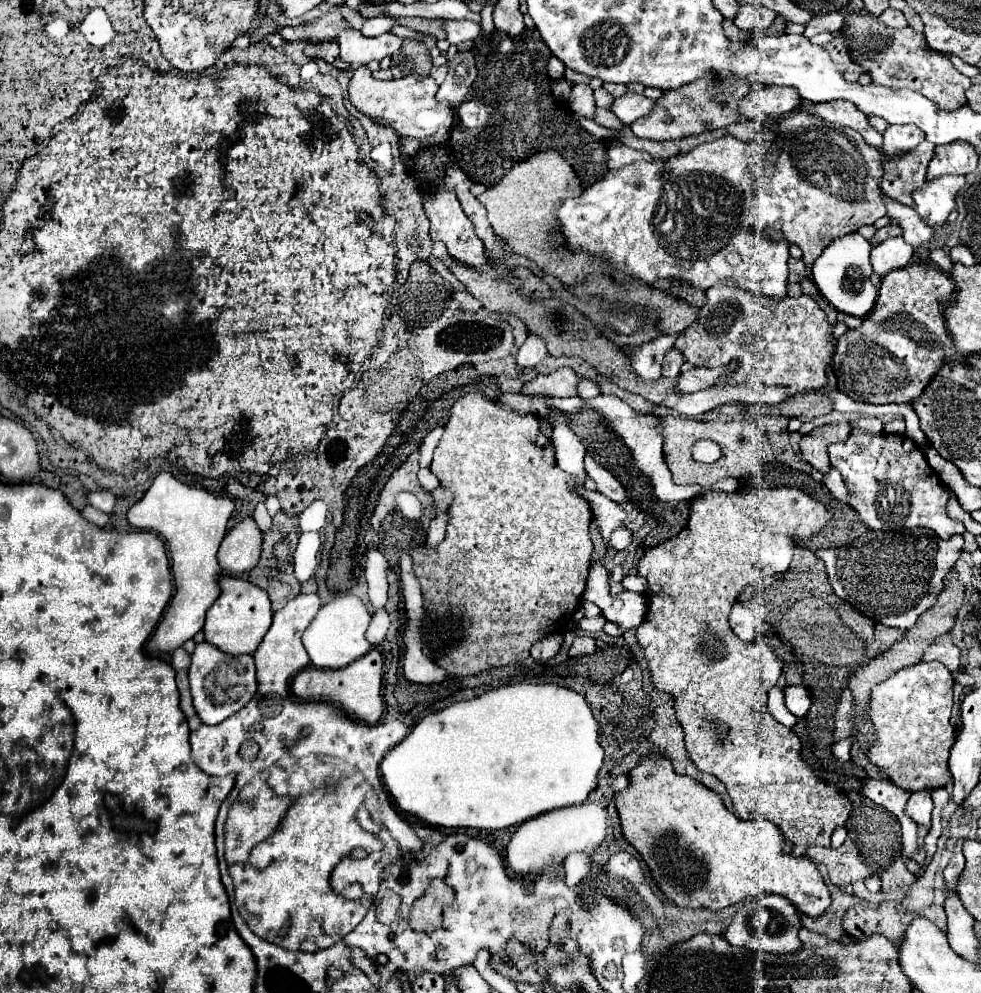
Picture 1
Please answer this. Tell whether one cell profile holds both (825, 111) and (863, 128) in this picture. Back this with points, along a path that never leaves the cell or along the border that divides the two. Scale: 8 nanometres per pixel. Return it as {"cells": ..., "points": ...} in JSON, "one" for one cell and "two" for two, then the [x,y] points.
{"cells":"one","points":[[844,118]]}

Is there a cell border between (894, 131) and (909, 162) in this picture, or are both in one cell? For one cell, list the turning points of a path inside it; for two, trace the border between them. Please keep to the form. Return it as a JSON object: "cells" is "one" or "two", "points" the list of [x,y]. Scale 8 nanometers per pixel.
{"cells":"two","points":[[881,154],[887,156],[903,155],[905,152],[912,151],[913,148],[916,148],[920,143],[922,143],[922,141],[925,140]]}

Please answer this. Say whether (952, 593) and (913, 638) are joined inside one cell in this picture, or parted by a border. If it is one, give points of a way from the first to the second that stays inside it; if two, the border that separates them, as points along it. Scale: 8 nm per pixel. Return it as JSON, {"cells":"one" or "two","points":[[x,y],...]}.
{"cells":"one","points":[[946,609]]}

